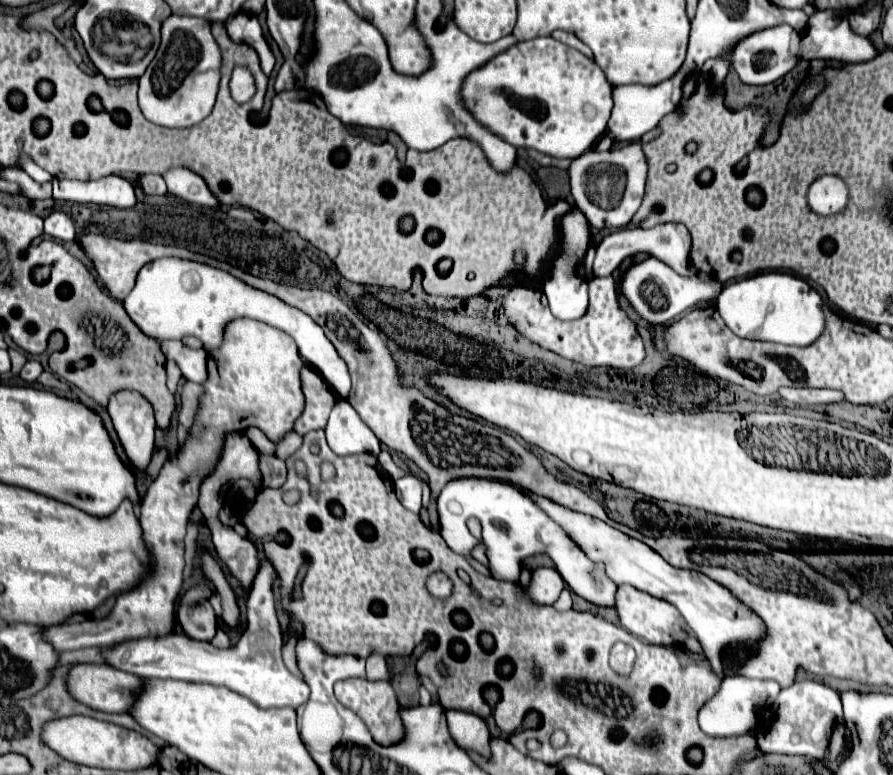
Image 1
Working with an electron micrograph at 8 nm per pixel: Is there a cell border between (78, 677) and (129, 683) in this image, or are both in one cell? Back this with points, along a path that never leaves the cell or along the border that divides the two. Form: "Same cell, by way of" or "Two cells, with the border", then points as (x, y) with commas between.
Same cell, by way of (88, 685)

